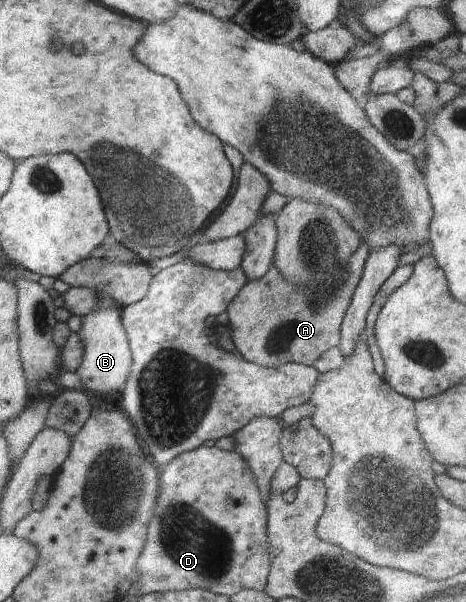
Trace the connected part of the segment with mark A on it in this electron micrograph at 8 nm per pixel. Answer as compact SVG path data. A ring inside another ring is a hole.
M361 240L358 250L350 257L348 276L336 284L296 285L285 281L274 265L262 278L247 282L226 309L235 350L246 360L263 367L278 368L286 363L312 366L323 353L340 342L342 319L359 283L369 250Z

